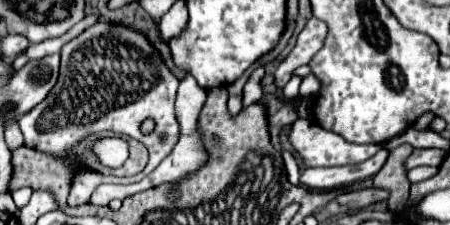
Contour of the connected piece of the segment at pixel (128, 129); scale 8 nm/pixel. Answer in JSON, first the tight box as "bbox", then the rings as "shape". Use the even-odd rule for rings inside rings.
{"bbox":[17,22,179,206],"shape":[[[103,22],[87,28],[61,48],[61,74],[57,86],[41,104],[23,114],[17,124],[25,136],[25,144],[35,144],[35,148],[41,152],[69,152],[83,138],[99,132],[127,134],[145,144],[149,150],[149,162],[143,172],[135,176],[115,178],[93,172],[89,168],[75,172],[67,204],[81,206],[89,202],[93,190],[99,184],[137,182],[171,152],[179,138],[179,124],[175,120],[173,108],[177,86],[179,80],[169,72],[159,52],[141,32]],[[145,118],[153,118],[157,124],[151,134],[141,134],[139,130]]]}

